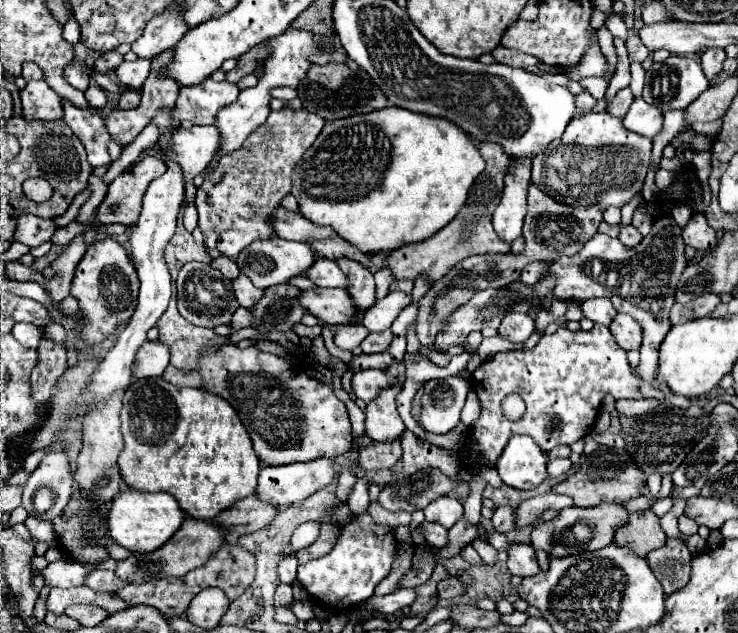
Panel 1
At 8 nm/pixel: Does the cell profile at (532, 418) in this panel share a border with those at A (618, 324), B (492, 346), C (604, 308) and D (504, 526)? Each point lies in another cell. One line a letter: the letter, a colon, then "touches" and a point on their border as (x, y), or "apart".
A: touches (615, 340)
B: touches (502, 351)
C: touches (601, 324)
D: apart

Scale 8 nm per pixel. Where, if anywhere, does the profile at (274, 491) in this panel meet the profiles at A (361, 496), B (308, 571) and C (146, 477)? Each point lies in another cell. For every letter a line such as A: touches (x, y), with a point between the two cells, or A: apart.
A: apart
B: apart
C: touches (256, 479)

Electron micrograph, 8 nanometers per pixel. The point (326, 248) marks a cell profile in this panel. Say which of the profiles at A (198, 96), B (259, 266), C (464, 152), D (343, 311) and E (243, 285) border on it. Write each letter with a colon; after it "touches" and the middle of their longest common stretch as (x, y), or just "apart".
A: apart
B: touches (311, 248)
C: touches (353, 245)
D: apart
E: apart

